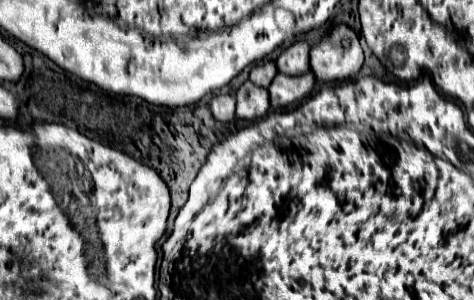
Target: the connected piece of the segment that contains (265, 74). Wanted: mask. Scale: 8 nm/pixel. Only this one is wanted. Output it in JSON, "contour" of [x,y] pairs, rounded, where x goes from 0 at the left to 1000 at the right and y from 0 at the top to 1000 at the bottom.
{"contour":[[[565,200],[565,207],[553,207],[544,220],[536,220],[527,233],[527,267],[540,280],[540,287],[553,287],[553,293],[565,293],[574,260],[586,247],[586,227],[582,227],[582,207]]]}

